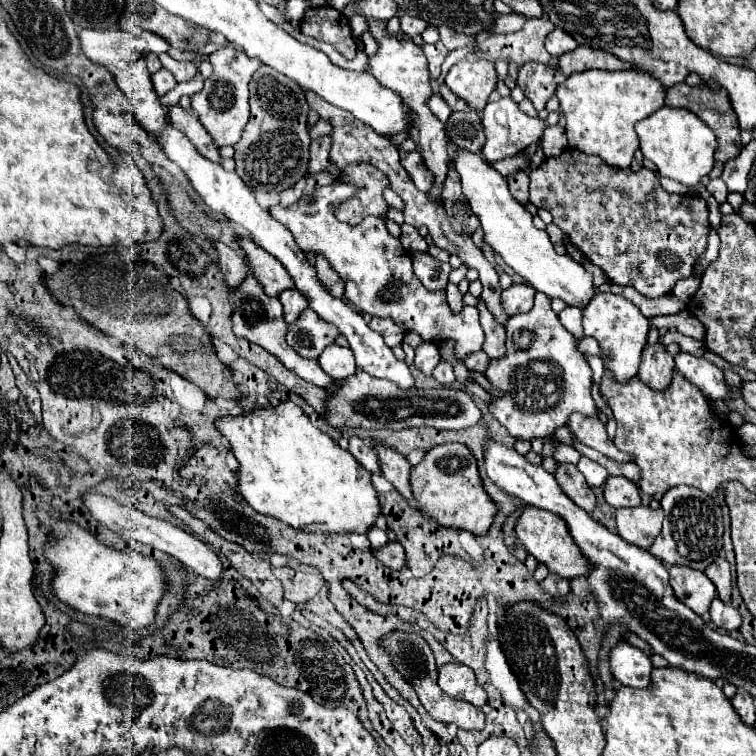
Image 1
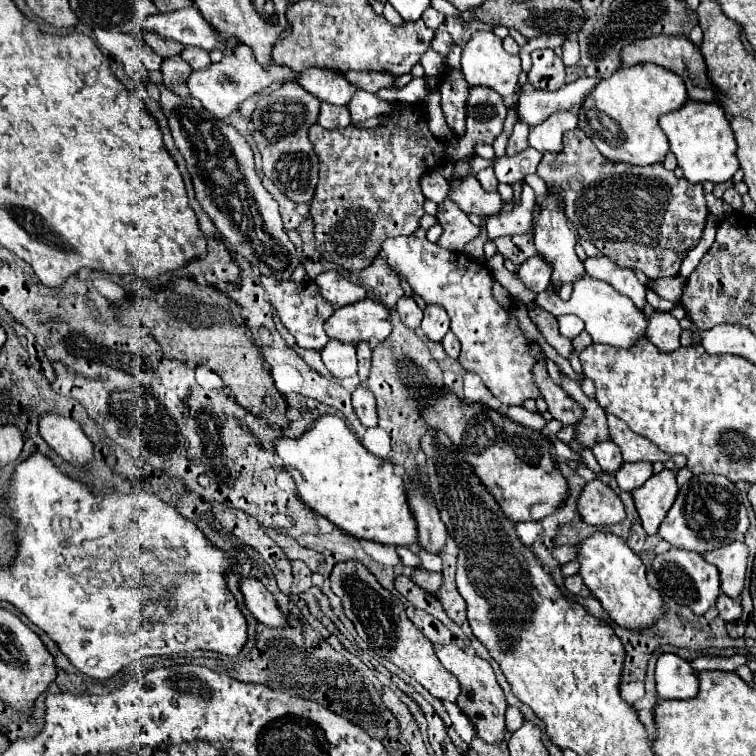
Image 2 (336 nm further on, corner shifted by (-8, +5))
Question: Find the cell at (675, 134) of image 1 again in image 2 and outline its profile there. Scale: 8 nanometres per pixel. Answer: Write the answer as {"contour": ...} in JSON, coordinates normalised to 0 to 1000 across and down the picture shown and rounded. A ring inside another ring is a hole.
{"contour":[[[910,132],[899,146],[876,151],[870,159],[876,175],[886,185],[886,201],[892,201],[905,235],[913,241],[960,241],[976,225],[976,212],[971,206],[974,188],[958,146],[947,135],[921,135]]]}

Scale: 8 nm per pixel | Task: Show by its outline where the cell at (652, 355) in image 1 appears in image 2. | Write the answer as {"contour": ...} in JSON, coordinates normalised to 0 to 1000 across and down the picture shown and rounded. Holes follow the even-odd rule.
{"contour":[[[865,413],[857,421],[854,444],[857,450],[873,463],[873,466],[889,466],[899,458],[899,429],[894,421],[886,418],[886,413]]]}

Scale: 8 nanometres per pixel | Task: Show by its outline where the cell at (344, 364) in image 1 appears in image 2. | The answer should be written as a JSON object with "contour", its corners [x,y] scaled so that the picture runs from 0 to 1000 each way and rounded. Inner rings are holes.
{"contour":[[[437,450],[426,463],[426,479],[447,500],[460,500],[471,495],[471,455]]]}

